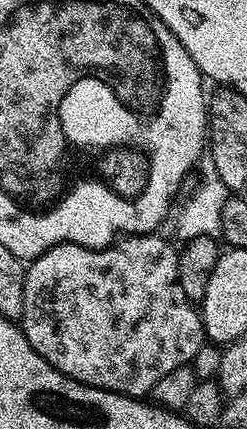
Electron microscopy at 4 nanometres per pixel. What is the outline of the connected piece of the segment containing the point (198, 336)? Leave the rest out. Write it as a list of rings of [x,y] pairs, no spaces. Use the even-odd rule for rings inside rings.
[[[156,232],[126,235],[105,249],[58,243],[28,262],[19,324],[27,343],[51,367],[81,385],[141,399],[152,394],[163,375],[192,362],[201,344],[206,344],[205,328],[198,306],[186,297],[179,283],[178,250],[157,236]]]

